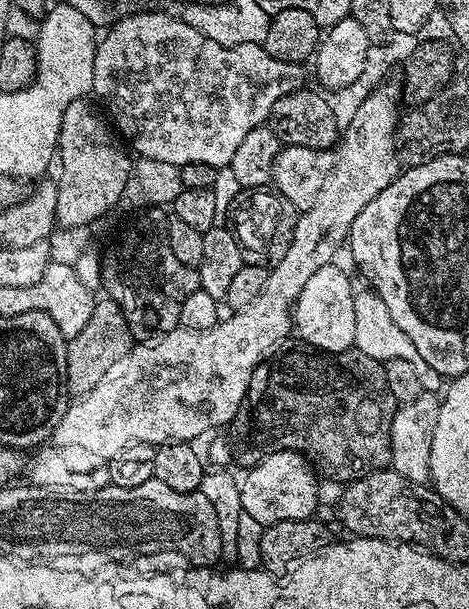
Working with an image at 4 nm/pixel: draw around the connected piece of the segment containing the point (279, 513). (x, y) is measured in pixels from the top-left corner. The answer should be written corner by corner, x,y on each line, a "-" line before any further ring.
281,450
267,454
265,458
253,463
249,467
246,479
242,478
240,485
242,491
242,512
248,513
253,519
258,520
264,528
283,522
284,520
307,520
318,506
318,482
314,479
315,467
302,454
291,450

